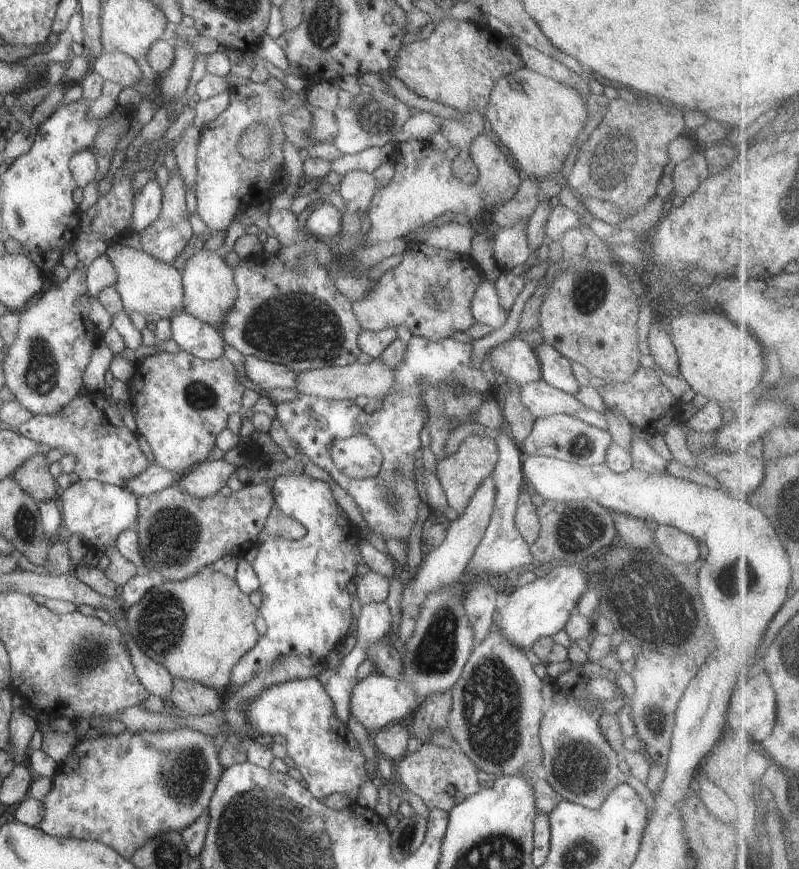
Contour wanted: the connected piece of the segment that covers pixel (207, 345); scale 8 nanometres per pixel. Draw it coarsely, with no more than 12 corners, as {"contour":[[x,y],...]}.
{"contour":[[182,310],[169,319],[182,351],[209,361],[223,355],[216,327]]}

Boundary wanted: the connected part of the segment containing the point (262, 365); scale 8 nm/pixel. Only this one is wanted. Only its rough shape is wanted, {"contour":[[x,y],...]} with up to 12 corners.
{"contour":[[247,356],[245,376],[262,389],[295,388],[298,372]]}

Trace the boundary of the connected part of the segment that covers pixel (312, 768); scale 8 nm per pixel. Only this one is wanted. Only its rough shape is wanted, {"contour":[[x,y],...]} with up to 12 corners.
{"contour":[[316,677],[266,687],[245,706],[256,733],[286,738],[320,802],[355,802],[359,742]]}

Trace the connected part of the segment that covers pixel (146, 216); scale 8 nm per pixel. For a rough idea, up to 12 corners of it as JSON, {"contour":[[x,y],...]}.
{"contour":[[156,180],[133,197],[129,228],[141,233],[158,220],[163,190]]}

